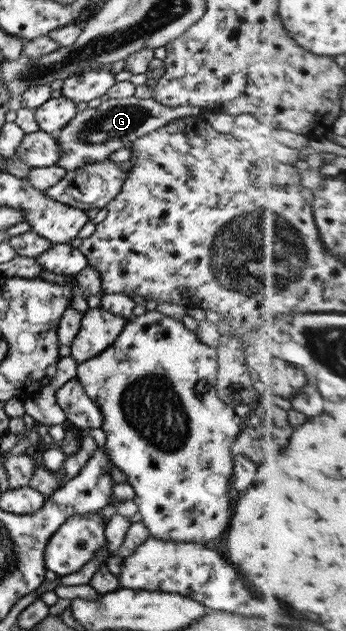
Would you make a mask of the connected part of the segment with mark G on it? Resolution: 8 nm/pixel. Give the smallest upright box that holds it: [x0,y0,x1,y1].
[54,95,201,172]

